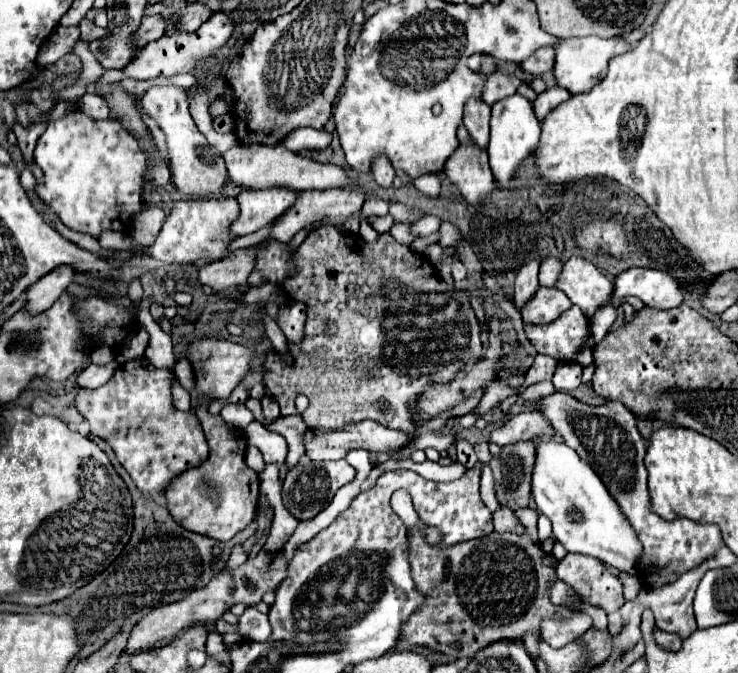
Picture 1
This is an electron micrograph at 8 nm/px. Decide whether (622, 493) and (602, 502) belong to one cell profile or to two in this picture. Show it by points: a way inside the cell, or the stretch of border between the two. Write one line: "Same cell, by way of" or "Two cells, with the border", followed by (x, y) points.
Two cells, with the border (597, 475), (601, 477), (605, 488), (607, 488), (613, 500), (618, 504), (618, 509), (621, 509), (621, 512), (625, 515), (626, 521), (629, 521)

